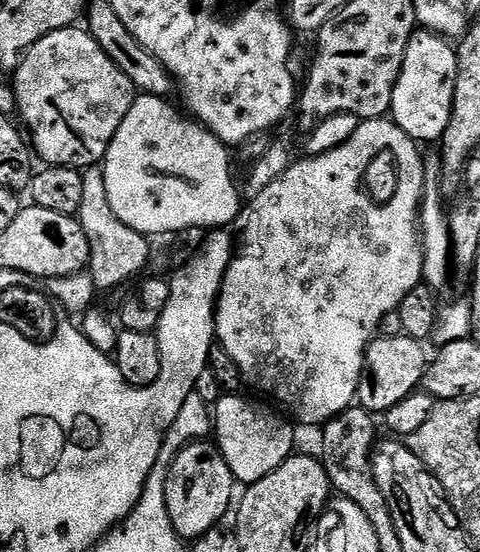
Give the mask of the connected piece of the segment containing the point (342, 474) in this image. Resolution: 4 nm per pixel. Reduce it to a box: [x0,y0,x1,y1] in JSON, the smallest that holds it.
[319,405,389,517]

